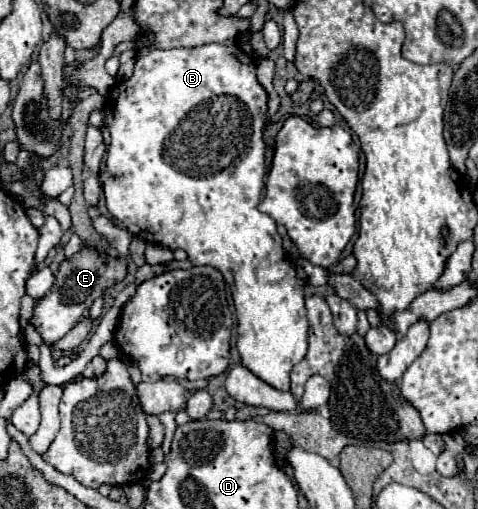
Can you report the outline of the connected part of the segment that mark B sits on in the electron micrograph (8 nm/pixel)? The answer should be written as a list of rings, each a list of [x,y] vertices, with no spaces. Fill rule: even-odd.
[[[207,43],[207,45],[199,45],[199,47],[189,47],[189,49],[151,49],[149,53],[139,55],[137,63],[135,63],[133,77],[129,77],[127,81],[119,81],[111,89],[111,93],[109,93],[111,97],[107,97],[105,125],[111,133],[111,143],[107,149],[105,173],[101,173],[101,181],[103,181],[103,193],[105,193],[109,213],[115,219],[119,219],[133,235],[141,237],[147,243],[157,243],[157,245],[169,247],[171,251],[185,249],[189,255],[189,261],[193,261],[193,265],[211,265],[223,273],[227,285],[231,287],[231,297],[233,297],[233,305],[235,305],[235,313],[237,313],[237,323],[239,323],[237,325],[237,351],[241,355],[241,363],[249,371],[253,371],[259,379],[267,381],[271,387],[289,391],[289,373],[307,353],[307,311],[303,305],[305,281],[301,281],[301,279],[297,281],[295,269],[285,259],[285,251],[281,247],[281,237],[275,229],[275,221],[269,215],[259,213],[259,209],[257,209],[257,205],[261,201],[261,191],[265,185],[265,175],[267,175],[265,143],[263,143],[263,129],[267,123],[267,115],[265,115],[267,113],[267,91],[259,85],[255,73],[257,73],[255,59],[251,55],[247,55],[237,45]],[[257,115],[261,117],[261,131],[257,131],[259,127],[255,127],[255,121],[253,121]]]

